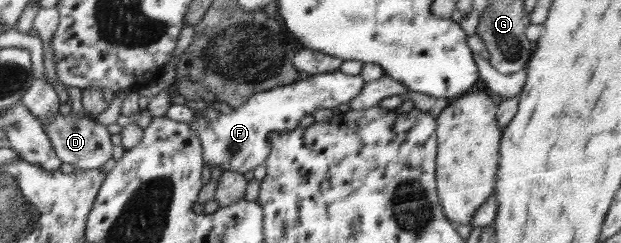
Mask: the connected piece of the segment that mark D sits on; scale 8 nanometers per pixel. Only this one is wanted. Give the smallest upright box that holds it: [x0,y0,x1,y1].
[42,110,113,169]

